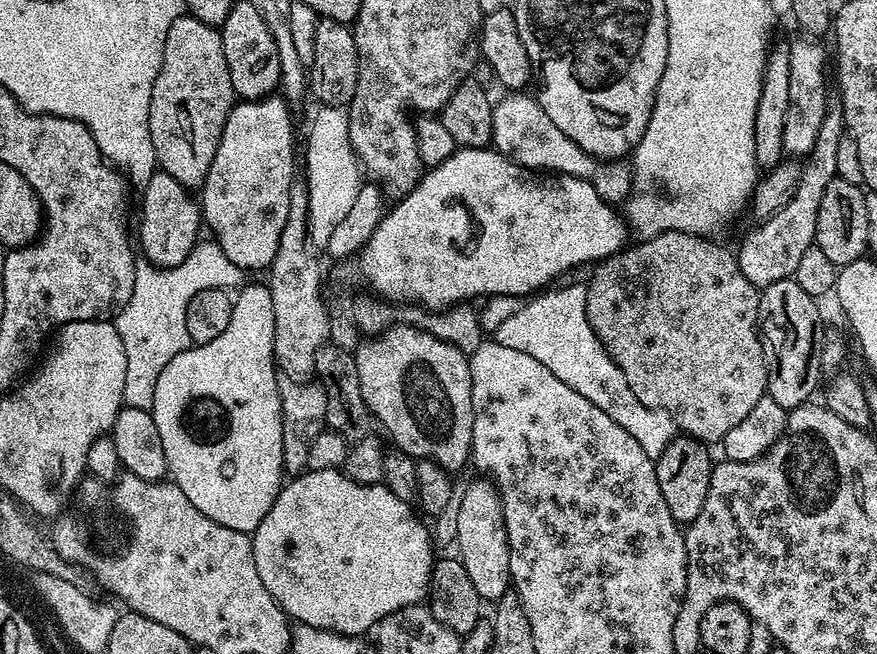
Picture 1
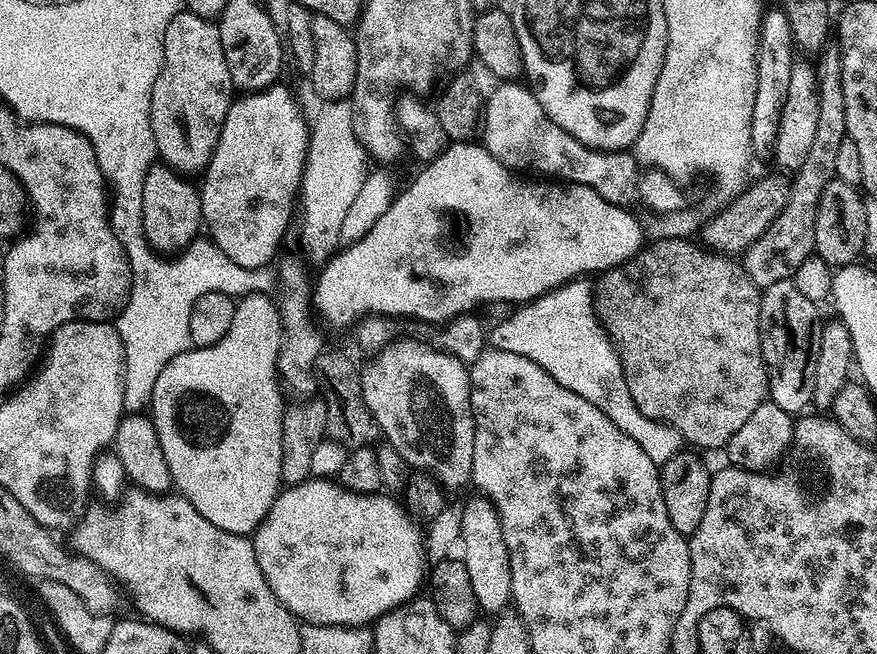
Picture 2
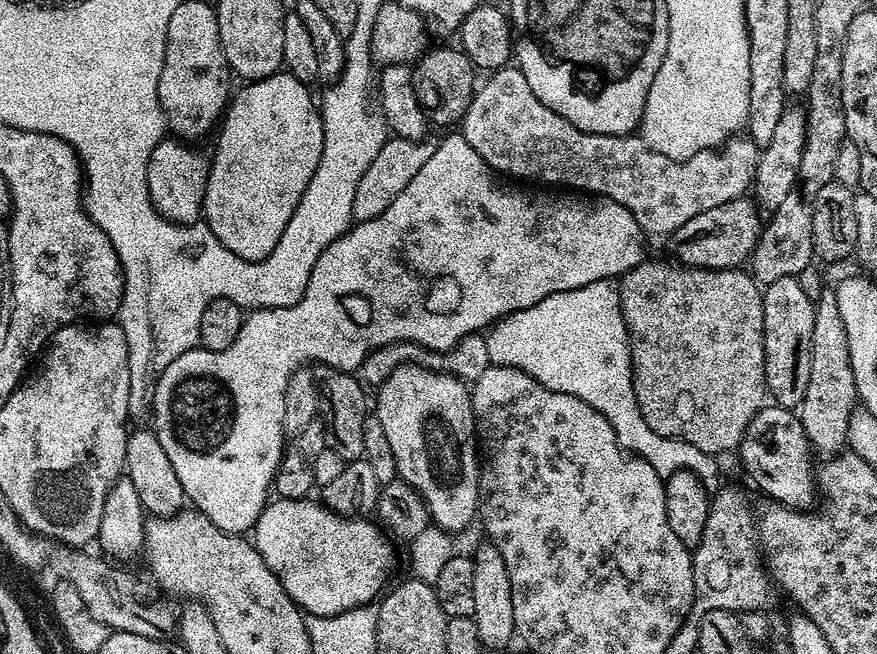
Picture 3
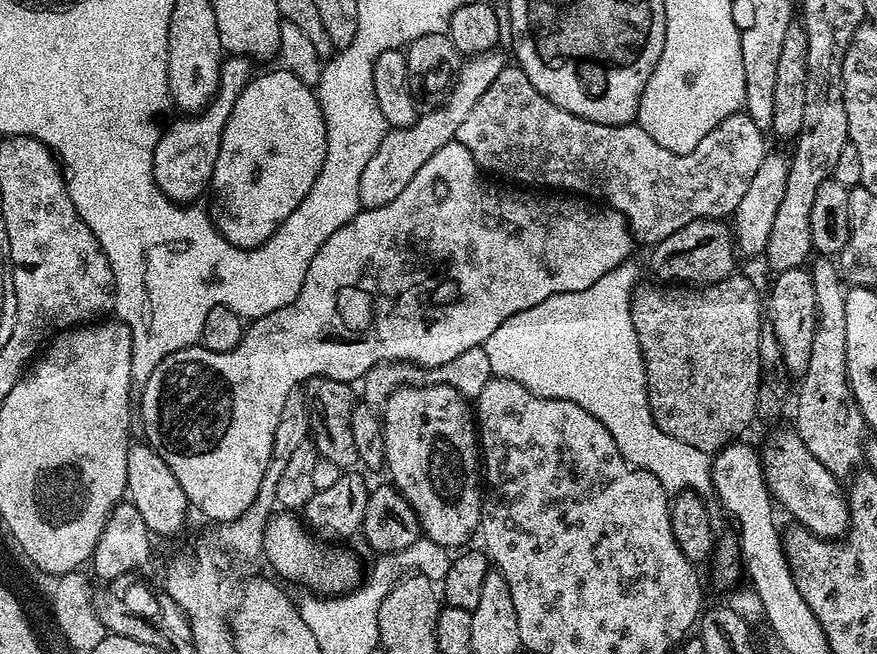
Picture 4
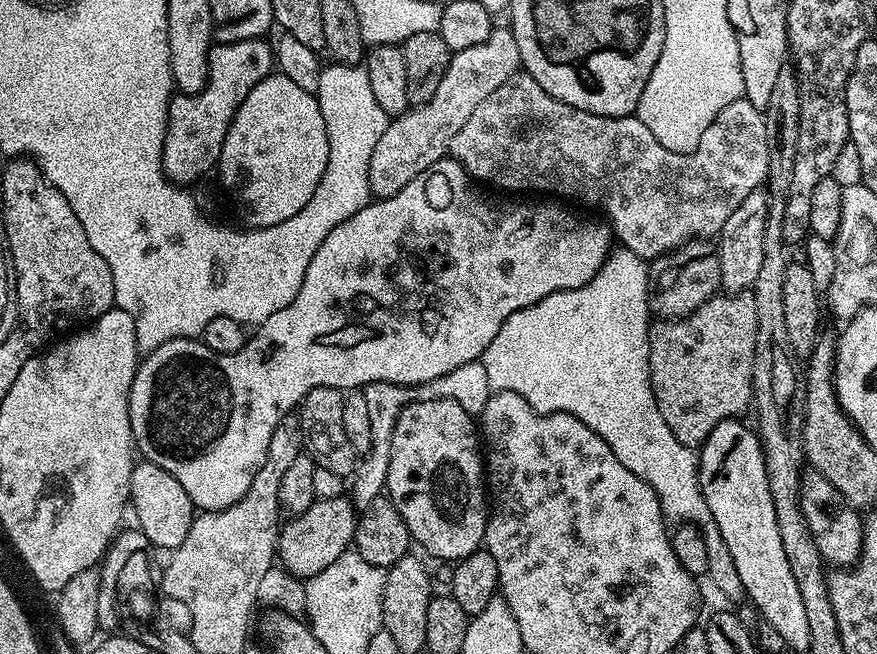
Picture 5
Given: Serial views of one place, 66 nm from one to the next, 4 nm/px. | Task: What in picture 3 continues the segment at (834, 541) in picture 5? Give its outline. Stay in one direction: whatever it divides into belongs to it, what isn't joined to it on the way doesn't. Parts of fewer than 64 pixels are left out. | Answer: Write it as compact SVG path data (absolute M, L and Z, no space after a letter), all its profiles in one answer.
M765 406L758 414L754 414L750 426L746 426L746 434L740 439L738 449L741 466L748 471L749 478L768 495L765 497L769 501L801 510L811 509L811 504L818 500L818 476L813 469L812 472L808 469L808 452L810 453L808 435L799 415L793 409L779 406Z

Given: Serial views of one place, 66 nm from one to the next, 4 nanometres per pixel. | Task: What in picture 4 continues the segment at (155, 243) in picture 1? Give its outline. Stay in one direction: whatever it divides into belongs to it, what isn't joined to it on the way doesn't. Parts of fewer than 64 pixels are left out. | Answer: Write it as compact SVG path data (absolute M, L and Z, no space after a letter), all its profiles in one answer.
M228 56L220 65L220 81L216 97L205 108L195 114L185 115L184 120L176 120L165 127L158 138L158 146L154 146L154 162L152 173L158 190L175 204L191 205L203 192L209 191L212 177L216 175L218 150L222 142L222 130L230 118L230 110L234 110L234 102L238 102L238 94L254 75L253 61L247 56Z

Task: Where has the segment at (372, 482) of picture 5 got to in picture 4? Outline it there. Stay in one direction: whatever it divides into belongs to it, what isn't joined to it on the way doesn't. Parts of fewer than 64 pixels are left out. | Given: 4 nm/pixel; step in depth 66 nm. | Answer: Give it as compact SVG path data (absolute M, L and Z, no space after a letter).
M483 345L471 347L465 354L459 355L451 362L446 362L440 367L423 368L420 365L412 365L405 360L394 360L390 364L379 364L370 369L360 381L360 396L363 403L371 408L383 409L384 403L390 398L390 394L396 392L397 387L424 388L426 385L446 385L458 390L465 399L474 400L480 396L486 386L486 382L492 379L490 370L490 358L486 356Z

